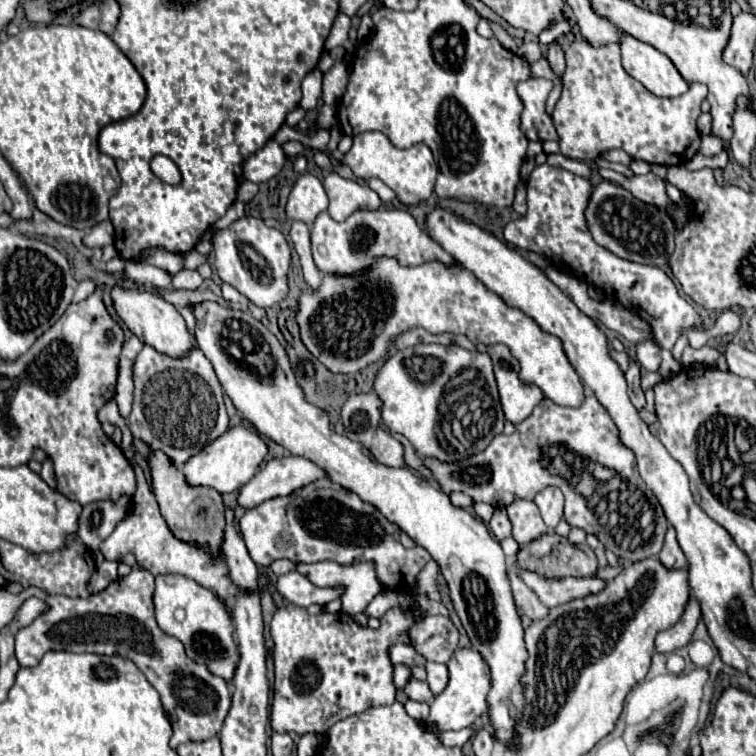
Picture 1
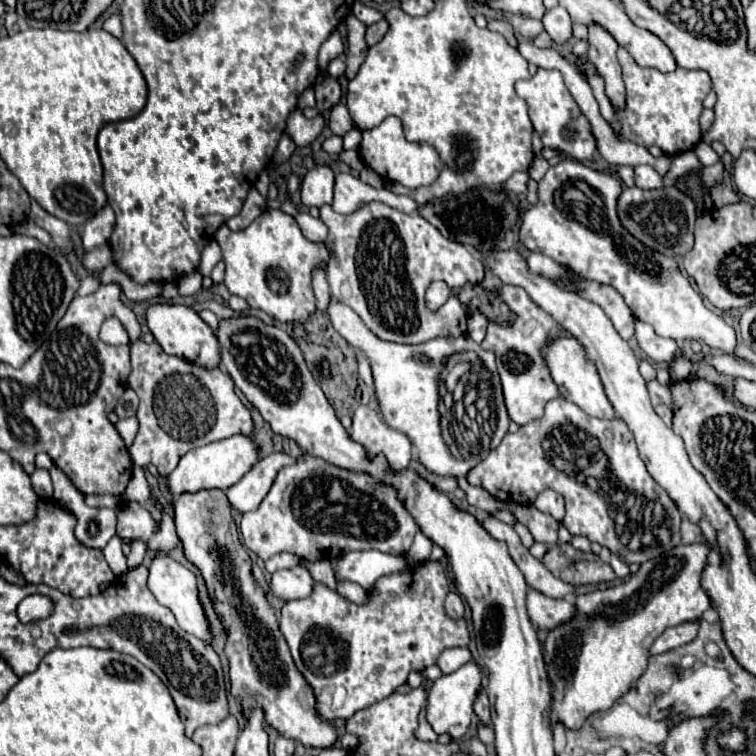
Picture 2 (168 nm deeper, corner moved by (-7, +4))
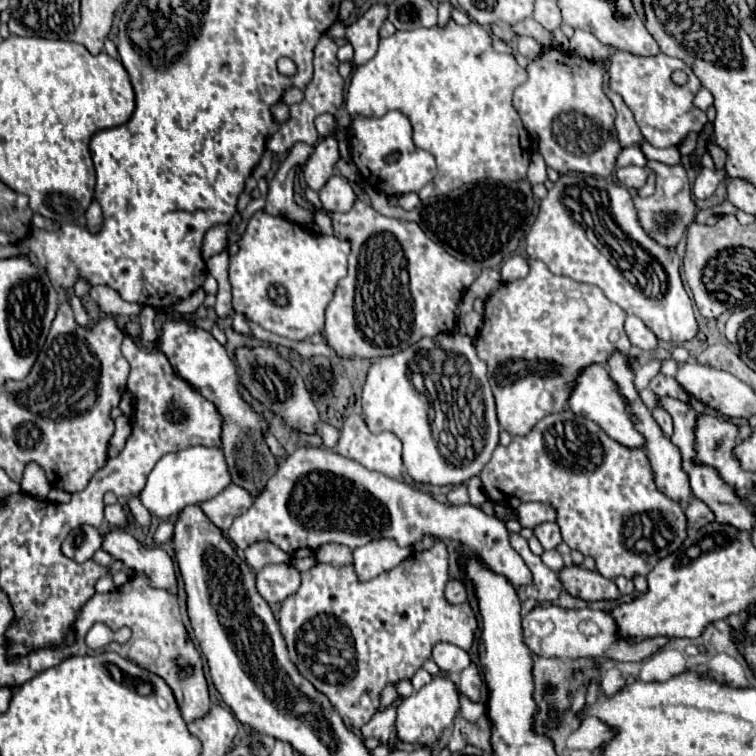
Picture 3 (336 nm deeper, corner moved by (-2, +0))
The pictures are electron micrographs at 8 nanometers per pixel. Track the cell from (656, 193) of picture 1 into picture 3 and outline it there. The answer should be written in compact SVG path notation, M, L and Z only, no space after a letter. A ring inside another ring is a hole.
M627 166L627 168L621 168L617 170L617 180L621 184L625 184L627 188L635 190L635 188L641 188L647 180L647 170L639 168L639 166Z

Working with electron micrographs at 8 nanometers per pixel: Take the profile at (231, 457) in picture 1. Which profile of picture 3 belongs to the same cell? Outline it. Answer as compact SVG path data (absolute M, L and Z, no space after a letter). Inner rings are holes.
M191 446L167 454L155 464L153 472L147 478L147 486L141 492L141 502L155 516L169 518L169 516L177 516L187 504L201 504L205 500L211 500L229 484L231 484L231 474L227 468L223 448Z

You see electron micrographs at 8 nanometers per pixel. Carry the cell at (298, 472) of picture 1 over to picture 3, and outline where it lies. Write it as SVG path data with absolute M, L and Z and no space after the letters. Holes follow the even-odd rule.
M229 484L223 492L219 492L215 498L207 500L201 504L203 512L211 518L211 522L215 526L219 526L221 530L229 530L233 520L241 514L245 514L251 504L255 502L253 492L237 486L237 484Z

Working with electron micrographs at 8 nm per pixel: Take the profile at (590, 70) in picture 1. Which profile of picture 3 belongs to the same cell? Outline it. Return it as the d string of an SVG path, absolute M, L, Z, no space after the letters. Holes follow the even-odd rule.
M615 52L611 64L611 78L613 90L623 96L625 104L633 112L643 138L655 148L679 146L689 132L701 132L701 128L707 124L705 112L701 112L693 104L695 94L701 90L701 80L679 58L671 58L665 54L633 56L629 52ZM677 70L683 70L687 74L687 82L683 86L677 86L671 80L671 74Z

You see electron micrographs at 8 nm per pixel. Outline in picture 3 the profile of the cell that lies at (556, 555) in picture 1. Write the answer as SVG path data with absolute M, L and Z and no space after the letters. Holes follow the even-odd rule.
M571 564L561 568L557 576L571 596L583 600L615 600L621 596L615 582L601 576L597 570L587 570Z

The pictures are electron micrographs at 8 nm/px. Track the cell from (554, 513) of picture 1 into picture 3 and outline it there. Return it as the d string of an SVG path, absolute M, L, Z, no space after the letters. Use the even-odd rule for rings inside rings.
M525 502L517 508L517 520L521 526L535 528L543 522L553 522L557 518L555 508L545 502Z

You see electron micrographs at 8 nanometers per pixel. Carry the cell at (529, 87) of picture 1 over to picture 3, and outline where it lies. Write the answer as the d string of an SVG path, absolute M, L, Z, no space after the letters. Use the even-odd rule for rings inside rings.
M545 50L529 62L527 82L513 94L523 126L539 138L539 152L545 164L559 174L581 172L607 178L615 170L615 158L621 150L613 120L615 108L603 92L603 75L609 68L607 60L587 62L579 56L563 56L557 50Z

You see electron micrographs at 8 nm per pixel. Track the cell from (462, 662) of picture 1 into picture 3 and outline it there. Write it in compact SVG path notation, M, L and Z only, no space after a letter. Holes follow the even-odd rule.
M435 676L419 692L413 692L409 698L403 698L401 706L397 708L397 738L401 742L419 742L425 746L433 746L453 726L459 708L461 706L457 684L447 676Z

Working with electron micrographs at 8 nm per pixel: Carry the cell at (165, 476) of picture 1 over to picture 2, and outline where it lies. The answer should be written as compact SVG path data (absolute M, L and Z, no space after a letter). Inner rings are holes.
M200 490L196 494L178 496L174 500L174 522L186 560L200 570L208 594L214 590L214 610L226 628L224 652L232 684L230 692L242 710L248 714L262 708L268 726L306 748L336 748L340 738L338 730L316 712L312 686L300 676L278 628L276 612L252 576L252 560L238 540L238 530L224 492Z

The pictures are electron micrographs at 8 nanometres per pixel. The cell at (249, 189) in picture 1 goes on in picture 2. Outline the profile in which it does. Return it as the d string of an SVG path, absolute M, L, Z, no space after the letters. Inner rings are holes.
M252 188L252 190L248 192L248 198L246 198L246 202L244 202L242 212L236 214L234 218L230 218L230 220L226 222L226 226L228 226L230 230L238 232L240 228L246 228L252 220L256 220L256 218L264 212L264 208L266 208L264 198L260 196L260 192L258 192L256 188Z

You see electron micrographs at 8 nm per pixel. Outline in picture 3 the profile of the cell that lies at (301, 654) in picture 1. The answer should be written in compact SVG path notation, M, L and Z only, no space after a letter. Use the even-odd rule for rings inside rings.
M435 542L427 552L413 552L413 556L403 560L397 568L363 584L355 580L353 566L333 568L319 562L311 570L301 572L301 578L303 582L299 592L281 604L279 628L297 670L331 700L347 728L351 726L353 730L359 730L367 720L371 720L379 710L381 690L387 684L411 678L431 656L431 648L439 640L459 644L463 650L469 650L473 644L477 628L473 610L467 602L451 606L443 596L447 584L447 550L441 542ZM323 678L335 678L335 684Z

